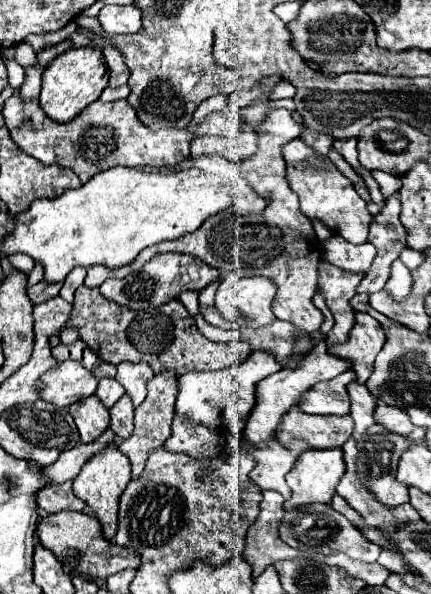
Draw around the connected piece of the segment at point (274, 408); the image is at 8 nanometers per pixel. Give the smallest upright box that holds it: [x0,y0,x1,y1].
[244,347,350,445]

